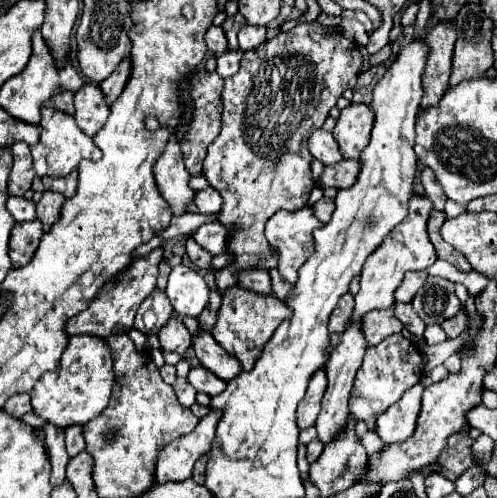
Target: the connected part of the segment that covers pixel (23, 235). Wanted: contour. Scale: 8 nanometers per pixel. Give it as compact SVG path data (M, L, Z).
M39 220L21 222L21 224L13 226L9 256L11 256L11 262L15 268L29 264L29 260L33 258L37 246L41 242L41 236L43 236L43 226Z

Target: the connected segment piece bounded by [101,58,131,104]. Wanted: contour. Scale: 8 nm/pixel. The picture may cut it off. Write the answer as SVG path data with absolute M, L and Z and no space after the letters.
M125 58L125 62L121 62L121 66L117 66L117 70L105 82L101 82L101 90L105 92L105 98L109 104L117 100L117 96L123 92L129 80L129 74L131 74L131 58Z

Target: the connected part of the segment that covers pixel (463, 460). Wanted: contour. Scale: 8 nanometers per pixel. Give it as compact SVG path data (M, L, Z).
M465 426L465 430L459 430L455 434L451 434L445 450L441 450L437 464L441 464L441 474L449 480L457 480L469 466L475 464L473 458L473 438L469 436L471 426Z

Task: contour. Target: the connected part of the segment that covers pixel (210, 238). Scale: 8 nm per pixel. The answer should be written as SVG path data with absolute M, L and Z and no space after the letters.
M211 222L211 224L203 224L197 232L195 232L195 242L205 248L211 256L223 254L227 250L227 238L229 238L229 228L225 228L219 222Z

